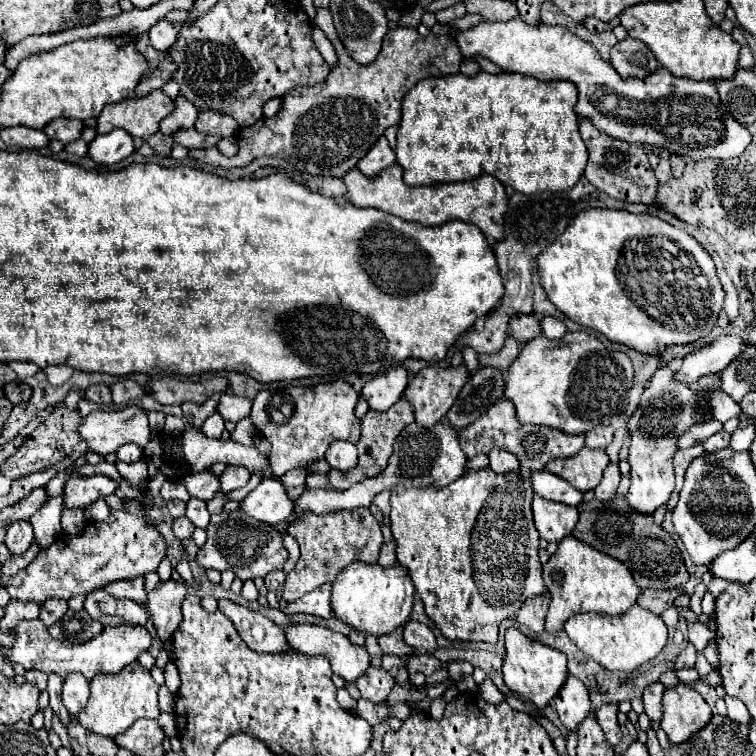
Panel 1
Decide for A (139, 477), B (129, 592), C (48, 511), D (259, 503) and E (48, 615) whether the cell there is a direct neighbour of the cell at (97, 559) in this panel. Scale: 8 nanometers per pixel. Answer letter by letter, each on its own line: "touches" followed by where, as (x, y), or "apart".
A: apart
B: touches (122, 579)
C: touches (52, 543)
D: apart
E: touches (53, 597)

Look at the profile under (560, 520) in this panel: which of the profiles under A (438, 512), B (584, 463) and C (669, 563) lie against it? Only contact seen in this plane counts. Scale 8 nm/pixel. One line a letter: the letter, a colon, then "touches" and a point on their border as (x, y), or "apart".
A: touches (533, 518)
B: apart
C: touches (576, 521)

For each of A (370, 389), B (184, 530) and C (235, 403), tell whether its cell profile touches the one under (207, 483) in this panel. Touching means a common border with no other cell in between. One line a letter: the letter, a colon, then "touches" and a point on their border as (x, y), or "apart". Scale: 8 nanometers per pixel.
A: apart
B: apart
C: apart

